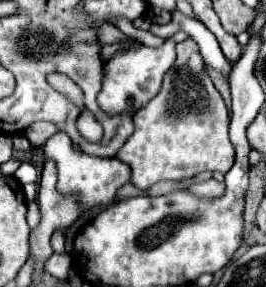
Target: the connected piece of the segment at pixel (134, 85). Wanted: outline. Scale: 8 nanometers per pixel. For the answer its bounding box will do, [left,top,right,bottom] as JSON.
[97,38,176,116]

